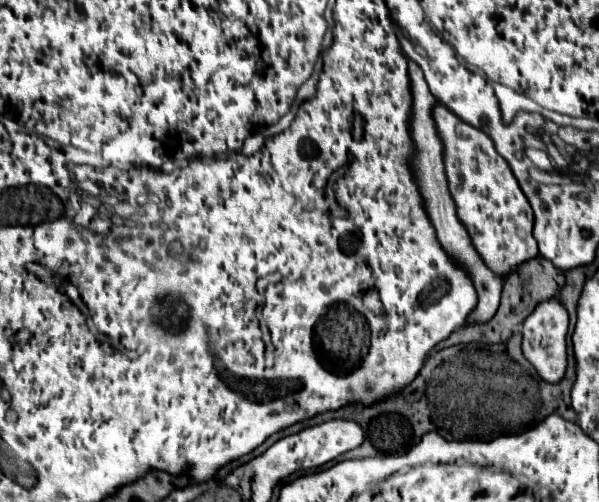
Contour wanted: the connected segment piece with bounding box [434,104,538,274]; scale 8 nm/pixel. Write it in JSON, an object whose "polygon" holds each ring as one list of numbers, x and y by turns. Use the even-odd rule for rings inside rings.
{"polygon":[[442,104,434,108,434,120,444,144,444,166,458,216,490,270,496,274,508,274,512,268,516,268,516,264,538,256,536,240,532,236,532,208,510,166,496,152,492,140,478,128,468,126,468,122,448,112]]}

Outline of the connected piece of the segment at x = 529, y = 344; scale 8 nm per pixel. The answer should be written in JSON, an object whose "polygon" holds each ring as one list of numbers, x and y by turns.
{"polygon":[[550,298,550,300,540,302,534,308,534,312,524,320,524,326,522,326,524,356,528,358,528,362,538,370,538,374,546,382,556,384,566,374,566,366,568,366,566,334,568,334,568,312,566,312,564,304,558,298]]}

